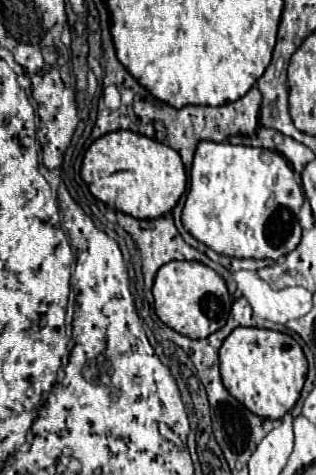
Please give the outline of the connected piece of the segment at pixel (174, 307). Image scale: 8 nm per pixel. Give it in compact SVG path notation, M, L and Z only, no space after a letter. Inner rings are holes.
M167 262L155 276L153 286L155 312L163 324L187 338L207 338L223 328L233 306L233 296L227 292L225 280L201 262Z

